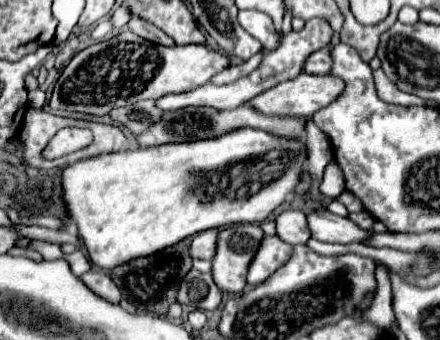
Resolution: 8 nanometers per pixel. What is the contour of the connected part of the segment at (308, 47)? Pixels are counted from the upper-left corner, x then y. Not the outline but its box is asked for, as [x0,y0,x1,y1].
[158,17,332,111]

